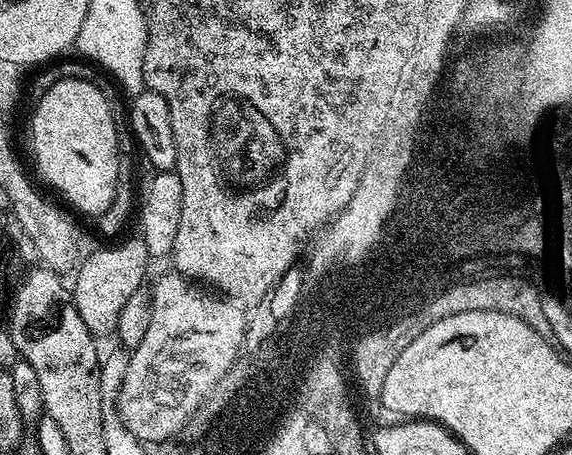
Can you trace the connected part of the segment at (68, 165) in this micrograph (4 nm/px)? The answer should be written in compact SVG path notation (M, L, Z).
M65 77L59 78L58 83L52 85L47 92L44 93L42 99L37 100L36 106L38 107L34 111L34 116L30 119L30 139L34 142L34 159L38 162L38 171L79 211L82 215L93 215L93 217L99 217L104 214L110 205L113 203L114 194L118 187L118 161L119 161L119 150L118 150L118 131L119 124L114 124L114 115L110 112L112 107L111 100L97 88L94 81L90 79L65 79Z

